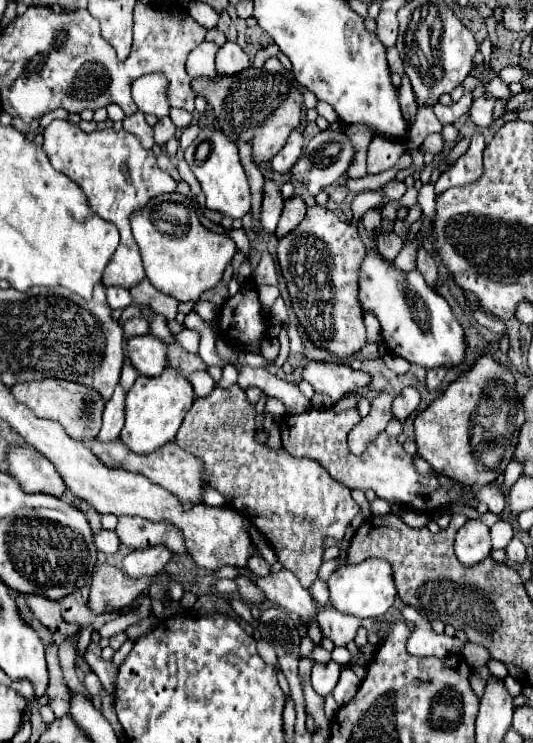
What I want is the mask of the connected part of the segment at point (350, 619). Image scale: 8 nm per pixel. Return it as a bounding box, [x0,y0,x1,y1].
[320,604,381,646]

